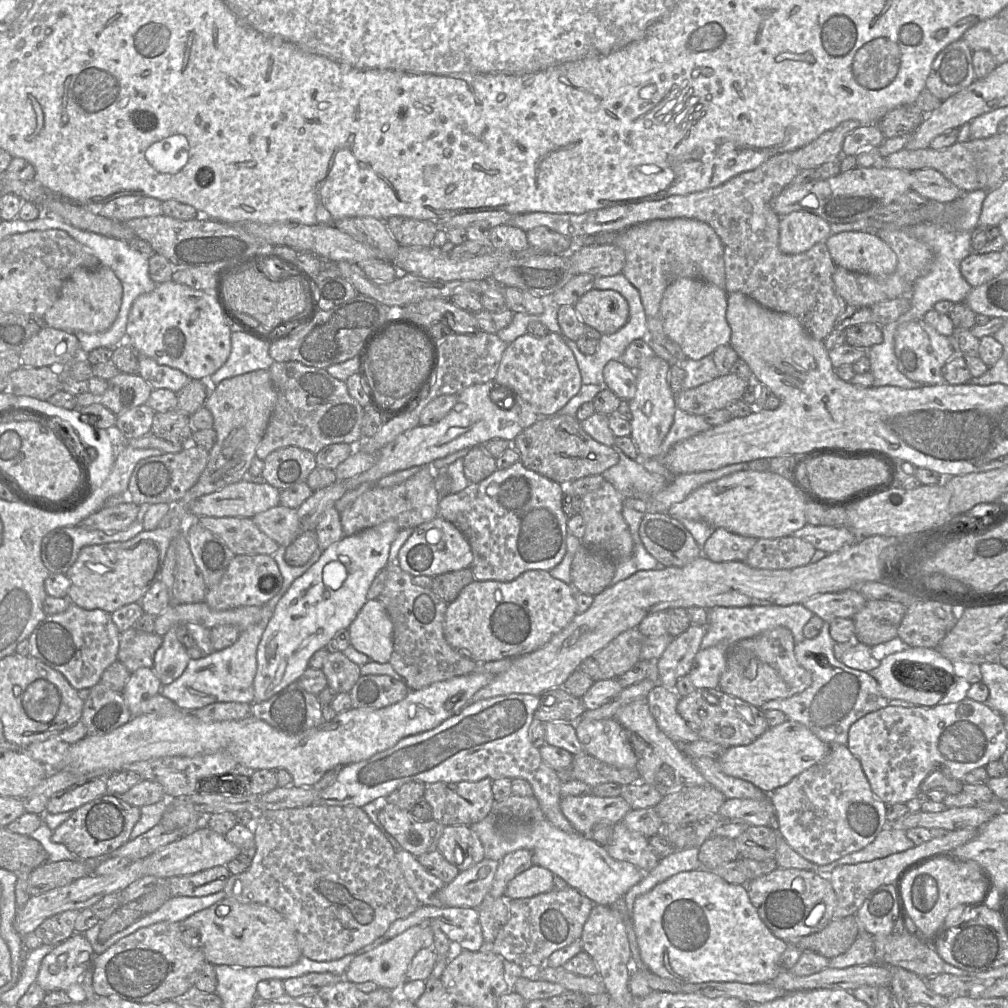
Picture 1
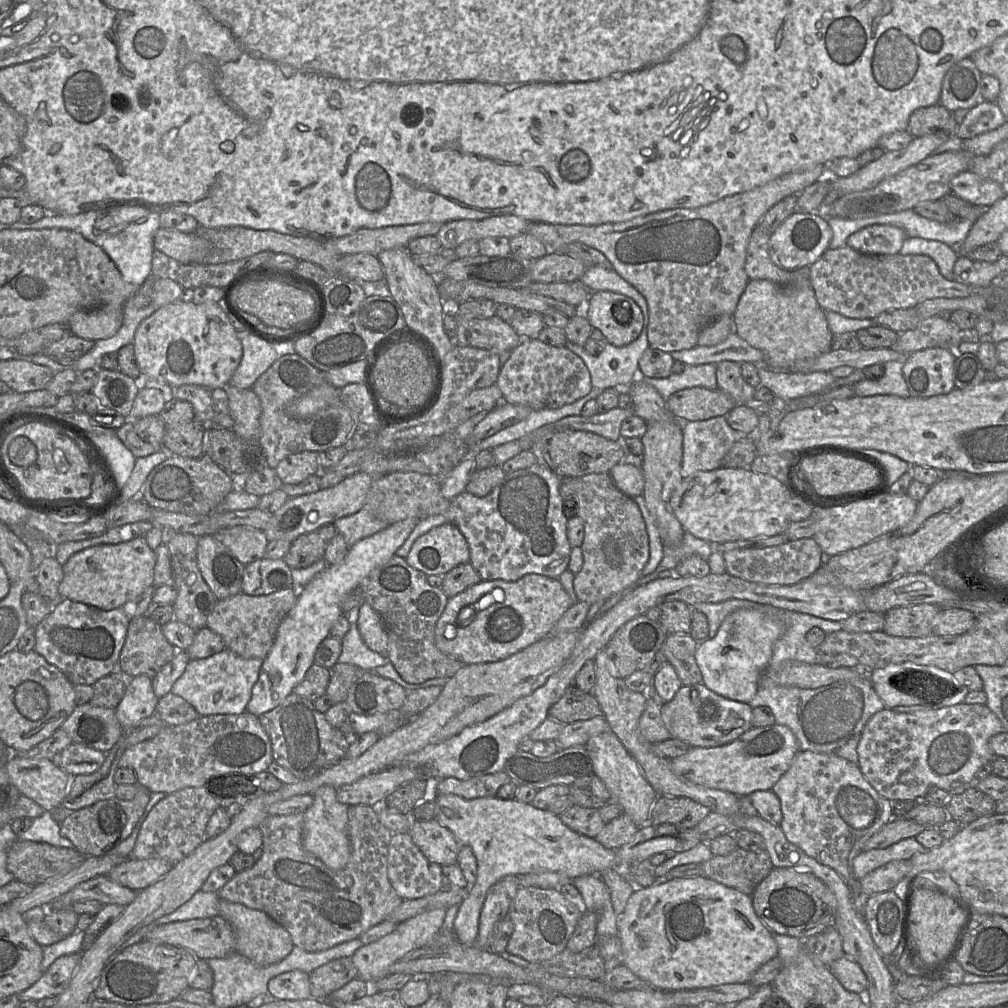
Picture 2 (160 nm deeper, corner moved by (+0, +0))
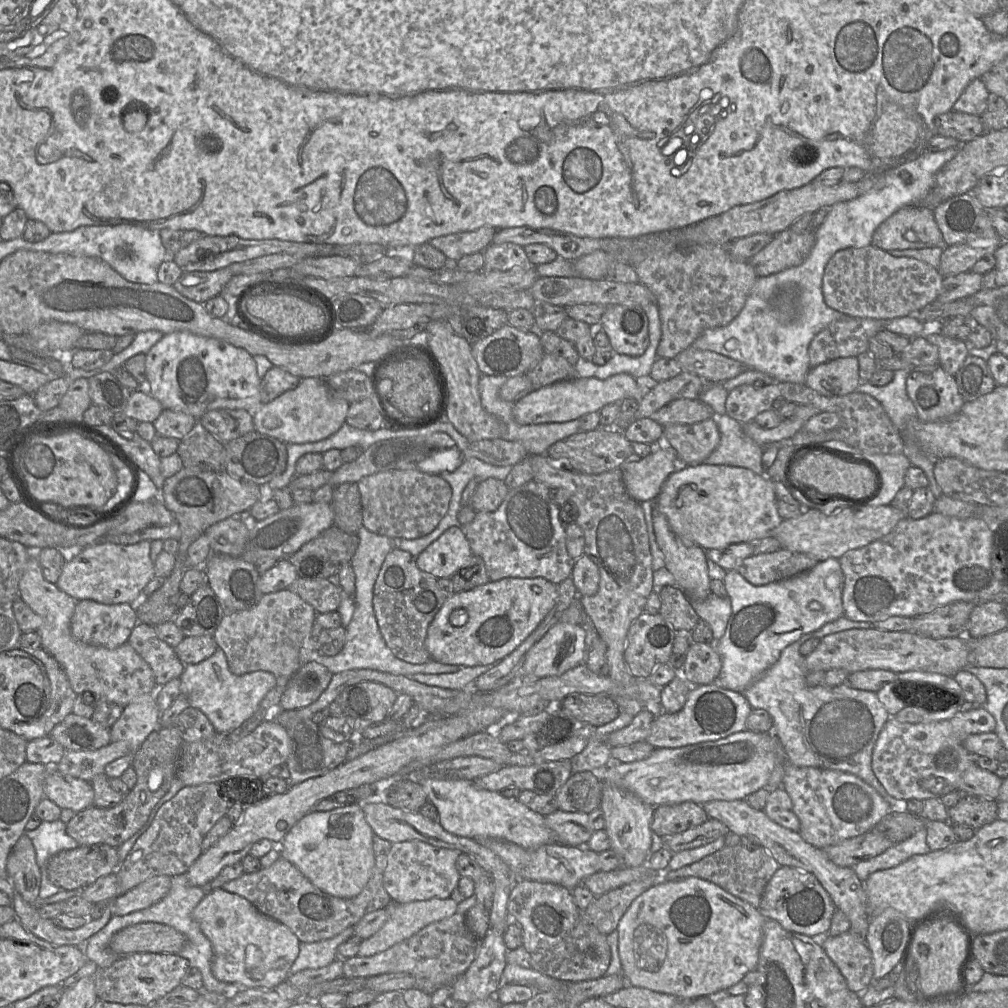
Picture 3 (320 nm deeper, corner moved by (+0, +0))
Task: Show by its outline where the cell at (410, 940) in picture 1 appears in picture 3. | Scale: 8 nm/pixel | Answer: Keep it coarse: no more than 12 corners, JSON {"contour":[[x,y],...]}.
{"contour":[[450,898],[392,900],[386,923],[357,956],[383,952],[431,923],[451,917]]}

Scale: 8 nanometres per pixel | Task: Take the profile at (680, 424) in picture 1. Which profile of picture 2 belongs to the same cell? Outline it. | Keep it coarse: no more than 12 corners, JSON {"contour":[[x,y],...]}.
{"contour":[[725,416],[682,421],[682,478],[722,467],[747,436]]}

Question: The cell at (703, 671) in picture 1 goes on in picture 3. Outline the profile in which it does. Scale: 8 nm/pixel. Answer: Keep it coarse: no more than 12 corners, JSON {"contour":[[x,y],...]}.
{"contour":[[836,558],[763,586],[735,570],[715,683],[742,693],[844,614]]}

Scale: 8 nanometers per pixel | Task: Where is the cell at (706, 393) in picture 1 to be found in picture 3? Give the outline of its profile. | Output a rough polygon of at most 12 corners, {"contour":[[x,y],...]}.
{"contour":[[677,399],[651,418],[665,426],[691,425],[713,416],[699,399]]}

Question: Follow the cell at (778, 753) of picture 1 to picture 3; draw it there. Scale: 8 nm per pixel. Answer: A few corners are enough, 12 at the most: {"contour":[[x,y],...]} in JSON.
{"contour":[[773,733],[660,748],[597,773],[654,807],[766,787]]}

